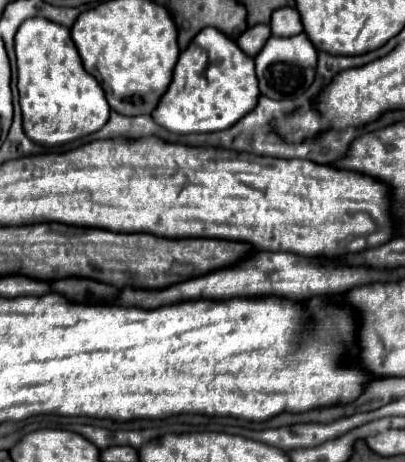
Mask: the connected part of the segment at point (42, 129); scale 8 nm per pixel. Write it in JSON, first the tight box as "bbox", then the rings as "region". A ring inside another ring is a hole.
{"bbox":[16,17,110,147],"region":[[[42,17],[24,21],[16,33],[16,63],[22,125],[34,143],[58,147],[102,129],[108,121],[110,107],[104,91],[86,73],[68,27]]]}

